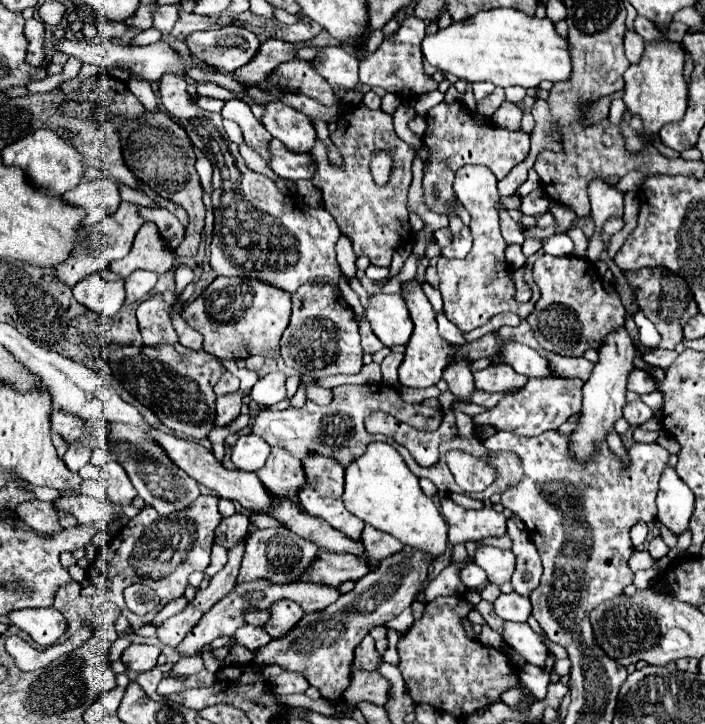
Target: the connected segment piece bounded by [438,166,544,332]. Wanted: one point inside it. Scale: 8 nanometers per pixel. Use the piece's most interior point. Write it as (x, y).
(475, 288)

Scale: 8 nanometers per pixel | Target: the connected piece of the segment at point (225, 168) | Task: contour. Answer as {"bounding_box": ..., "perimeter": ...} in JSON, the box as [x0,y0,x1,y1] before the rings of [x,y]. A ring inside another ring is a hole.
{"bounding_box":[158,72,342,292],"perimeter":[[[168,72],[158,82],[158,96],[164,106],[164,110],[176,118],[188,132],[190,142],[194,148],[198,148],[202,154],[208,156],[208,160],[214,166],[212,174],[212,204],[214,204],[214,238],[210,244],[210,266],[218,276],[238,276],[238,278],[256,278],[264,284],[272,284],[274,288],[280,288],[284,292],[296,292],[300,284],[316,282],[316,284],[334,284],[338,288],[340,282],[340,266],[336,260],[336,242],[342,236],[340,228],[330,212],[324,212],[324,208],[312,208],[308,206],[300,196],[294,194],[282,194],[276,188],[276,182],[260,172],[250,170],[244,164],[244,158],[238,152],[238,144],[230,142],[226,138],[226,132],[222,124],[214,124],[212,130],[204,130],[204,124],[192,122],[204,116],[204,110],[194,102],[192,94],[188,92],[188,82],[184,72]]]}

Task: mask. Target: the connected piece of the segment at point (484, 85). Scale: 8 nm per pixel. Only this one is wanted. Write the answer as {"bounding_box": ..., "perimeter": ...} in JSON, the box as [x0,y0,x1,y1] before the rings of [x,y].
{"bounding_box":[472,82,496,102],"perimeter":[[[474,82],[474,84],[472,84],[472,90],[474,90],[476,102],[480,102],[480,100],[486,98],[488,94],[492,94],[494,88],[496,88],[496,86],[494,86],[492,82]]]}

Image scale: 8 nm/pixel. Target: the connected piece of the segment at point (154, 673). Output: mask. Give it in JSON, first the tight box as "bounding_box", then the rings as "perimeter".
{"bounding_box":[136,668,162,700],"perimeter":[[[152,668],[152,670],[148,670],[148,672],[144,672],[144,674],[140,674],[140,676],[136,678],[136,682],[144,688],[144,692],[146,692],[152,700],[162,700],[162,696],[158,696],[158,692],[156,692],[158,678],[162,678],[162,670],[160,670],[160,668]]]}

